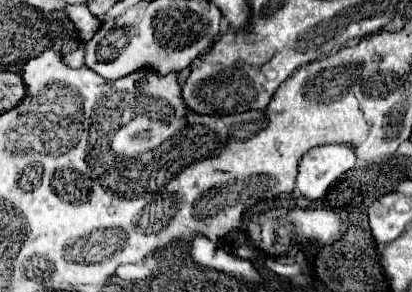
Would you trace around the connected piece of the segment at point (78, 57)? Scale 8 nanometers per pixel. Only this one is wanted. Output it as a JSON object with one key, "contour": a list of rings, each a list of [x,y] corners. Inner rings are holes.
{"contour":[[[82,44],[76,52],[72,52],[72,54],[64,56],[62,60],[64,60],[66,64],[70,64],[72,68],[80,68],[80,66],[84,66],[84,44]]]}

